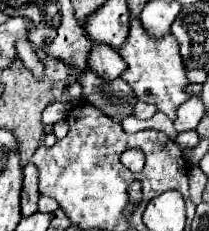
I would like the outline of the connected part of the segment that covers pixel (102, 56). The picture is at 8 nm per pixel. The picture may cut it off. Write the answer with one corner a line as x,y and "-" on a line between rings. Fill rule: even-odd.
94,45
88,57
88,67
106,83
118,79
124,71
126,65
122,61
122,57
118,55
118,51
108,49
108,45

